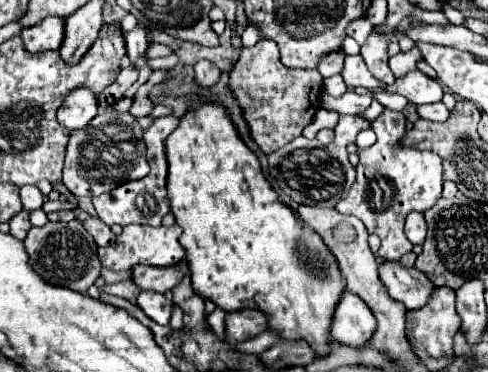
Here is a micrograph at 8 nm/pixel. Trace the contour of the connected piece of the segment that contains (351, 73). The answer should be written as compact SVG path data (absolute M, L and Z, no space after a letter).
M346 56L346 64L342 70L342 78L346 82L346 86L356 88L356 86L364 86L370 90L380 90L382 86L378 84L378 80L368 72L362 56Z

